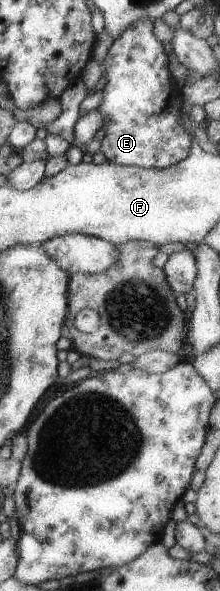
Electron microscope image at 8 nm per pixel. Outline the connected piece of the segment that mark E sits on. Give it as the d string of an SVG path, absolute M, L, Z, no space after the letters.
M140 18L128 24L112 41L101 63L106 84L96 119L104 128L99 150L110 164L163 169L186 158L192 148L191 136L178 122L184 106L180 87L172 84L168 55L152 34L152 23Z

